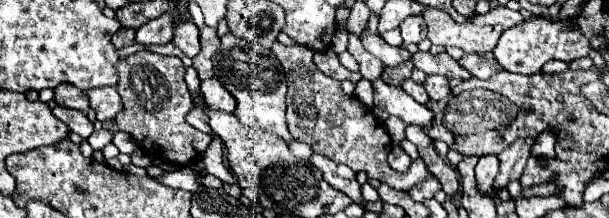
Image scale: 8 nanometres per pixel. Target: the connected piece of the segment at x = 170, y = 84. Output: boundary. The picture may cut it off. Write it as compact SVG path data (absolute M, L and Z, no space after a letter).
M139 51L119 59L119 95L123 99L123 111L115 123L119 131L129 133L137 145L151 157L169 161L175 165L189 165L199 159L211 143L211 137L191 127L185 117L193 109L193 99L183 79L185 67L179 57L165 57L151 51Z

